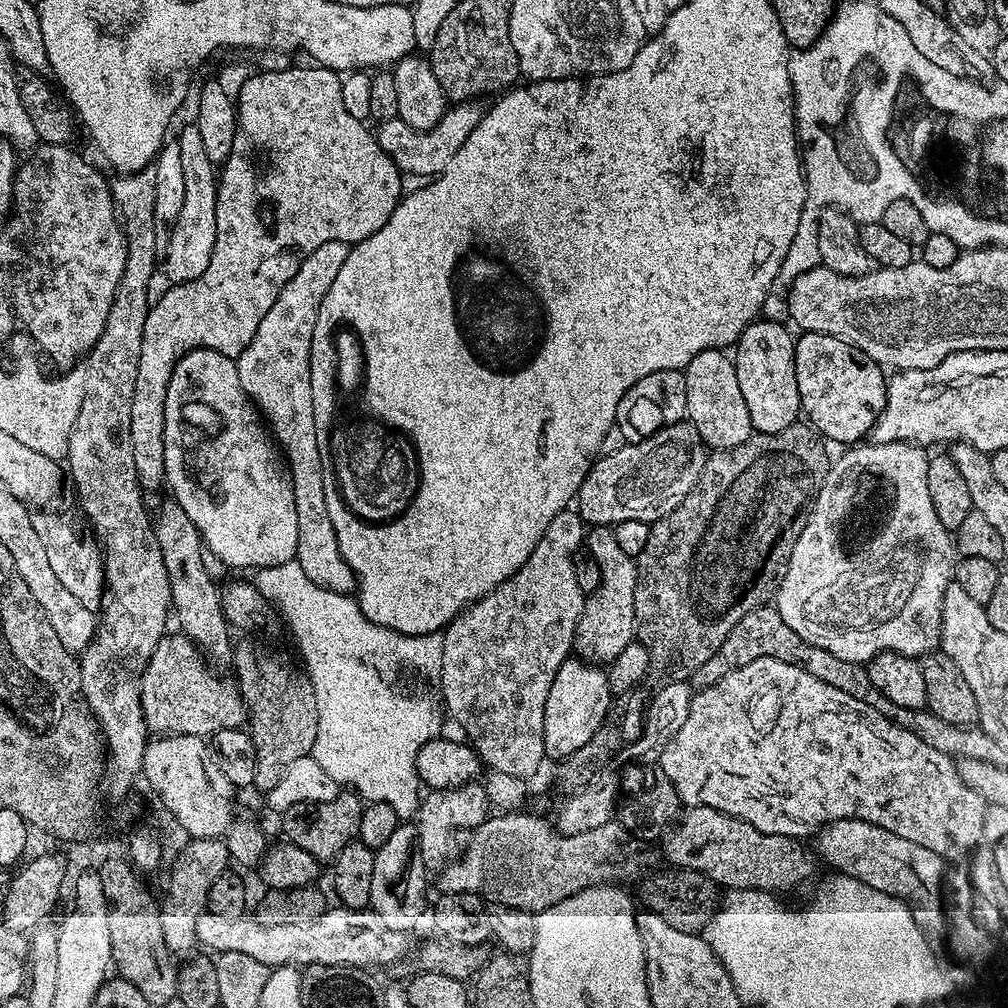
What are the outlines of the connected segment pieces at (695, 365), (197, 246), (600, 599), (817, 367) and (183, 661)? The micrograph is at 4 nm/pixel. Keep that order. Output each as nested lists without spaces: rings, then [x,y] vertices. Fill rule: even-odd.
[[[708,348],[696,354],[684,368],[687,419],[698,430],[705,445],[717,451],[741,445],[754,432],[749,410],[738,387],[735,361],[726,355],[721,349]]]
[[[188,122],[175,143],[181,151],[184,193],[176,217],[170,224],[172,233],[168,236],[168,253],[162,256],[162,272],[164,270],[172,284],[189,284],[204,273],[206,266],[210,266],[210,254],[214,250],[216,237],[218,174],[206,158],[206,146],[202,143],[202,134],[198,134],[195,123]]]
[[[592,526],[587,529],[586,552],[598,566],[600,584],[585,599],[584,608],[580,612],[576,623],[574,652],[585,662],[610,662],[634,640],[636,562],[633,557],[618,550],[618,542],[608,526]]]
[[[804,332],[801,337],[796,340],[794,374],[798,378],[800,407],[803,415],[808,415],[807,423],[821,437],[829,436],[843,446],[863,441],[886,406],[885,369],[862,350],[842,342],[842,338],[821,332]]]
[[[165,636],[157,644],[153,656],[148,665],[144,668],[144,673],[140,677],[141,698],[143,700],[143,717],[147,727],[156,734],[179,734],[181,736],[199,736],[208,738],[218,730],[226,730],[224,724],[231,724],[233,728],[240,728],[236,720],[243,725],[245,722],[240,719],[240,712],[246,708],[246,701],[235,687],[223,684],[220,680],[215,680],[208,673],[208,668],[204,665],[204,660],[200,657],[201,649],[197,647],[188,637],[182,640],[168,640]]]

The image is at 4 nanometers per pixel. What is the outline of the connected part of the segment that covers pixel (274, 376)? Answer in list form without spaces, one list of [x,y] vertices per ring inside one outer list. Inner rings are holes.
[[[326,242],[307,253],[301,259],[294,278],[280,288],[274,306],[266,310],[266,318],[258,324],[250,346],[246,346],[246,350],[242,350],[234,360],[242,390],[270,425],[271,435],[286,461],[294,506],[298,510],[298,546],[294,559],[301,564],[307,578],[318,586],[342,593],[353,591],[354,573],[340,554],[340,544],[328,517],[314,422],[314,394],[310,394],[310,346],[318,322],[318,310],[334,278],[338,278],[338,270],[342,270],[346,263],[349,251],[349,245],[342,242]]]

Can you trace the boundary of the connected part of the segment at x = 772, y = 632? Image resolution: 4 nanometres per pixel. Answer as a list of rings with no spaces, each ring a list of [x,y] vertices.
[[[752,606],[739,619],[741,620],[735,621],[731,625],[720,649],[714,652],[713,656],[704,664],[702,672],[703,675],[709,676],[707,678],[709,681],[719,680],[727,672],[733,672],[734,669],[739,668],[741,664],[749,664],[758,658],[774,658],[806,670],[806,674],[842,690],[842,694],[850,694],[859,700],[868,701],[868,705],[876,712],[882,713],[886,719],[919,734],[925,745],[931,746],[933,749],[935,749],[934,747],[944,748],[948,744],[950,751],[957,752],[955,754],[957,757],[969,756],[975,760],[991,761],[997,755],[996,744],[979,726],[961,730],[951,724],[944,724],[927,710],[916,711],[910,708],[899,708],[897,704],[890,702],[882,693],[877,692],[872,687],[867,671],[861,665],[846,662],[842,658],[830,654],[830,650],[822,650],[822,646],[807,644],[801,636],[794,634],[794,630],[790,630],[790,626],[786,626],[786,622],[780,617],[780,613],[776,611],[775,607]]]

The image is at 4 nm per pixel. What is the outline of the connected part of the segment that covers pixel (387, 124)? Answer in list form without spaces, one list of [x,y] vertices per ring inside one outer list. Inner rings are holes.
[[[476,100],[453,103],[445,111],[438,126],[434,126],[429,132],[414,130],[399,118],[384,118],[379,121],[380,129],[375,129],[374,135],[378,146],[396,163],[401,173],[432,174],[437,177],[446,170],[446,166],[450,166],[450,158],[454,158],[454,154],[462,150],[474,126],[478,126],[478,122],[483,118],[486,108],[480,104],[483,103]]]

